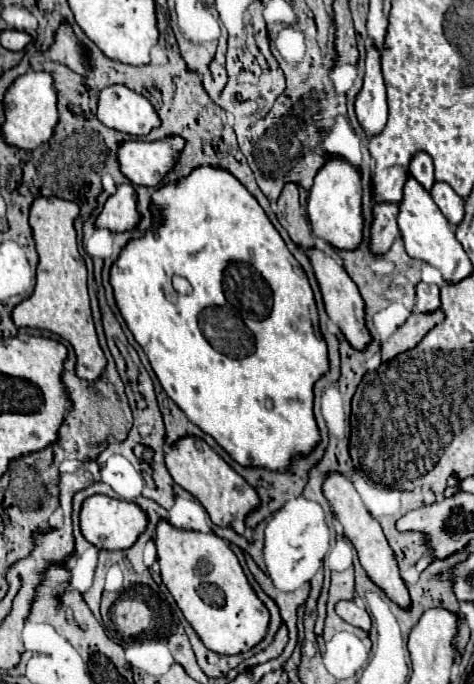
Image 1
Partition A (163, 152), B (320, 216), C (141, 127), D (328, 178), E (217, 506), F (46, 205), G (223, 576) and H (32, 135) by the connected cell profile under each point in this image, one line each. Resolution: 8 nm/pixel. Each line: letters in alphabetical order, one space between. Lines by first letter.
A
B D
C
E
F
G
H

